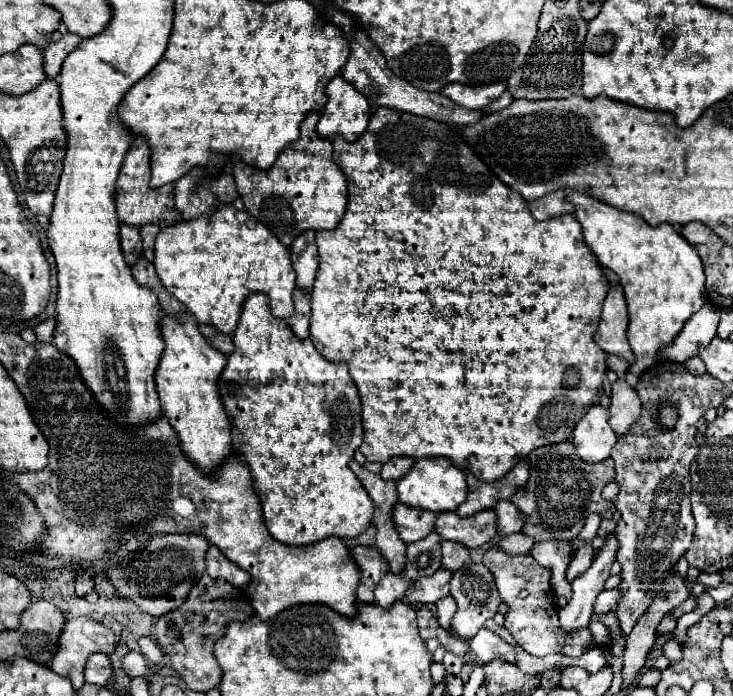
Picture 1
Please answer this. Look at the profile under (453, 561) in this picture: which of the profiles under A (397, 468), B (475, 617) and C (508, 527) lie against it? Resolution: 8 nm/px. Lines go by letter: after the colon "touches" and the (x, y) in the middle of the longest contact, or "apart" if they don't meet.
A: apart
B: touches (461, 568)
C: apart

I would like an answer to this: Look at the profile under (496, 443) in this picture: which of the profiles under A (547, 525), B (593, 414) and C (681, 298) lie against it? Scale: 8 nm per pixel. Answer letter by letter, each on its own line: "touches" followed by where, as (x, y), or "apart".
A: touches (546, 444)
B: touches (581, 418)
C: touches (585, 242)

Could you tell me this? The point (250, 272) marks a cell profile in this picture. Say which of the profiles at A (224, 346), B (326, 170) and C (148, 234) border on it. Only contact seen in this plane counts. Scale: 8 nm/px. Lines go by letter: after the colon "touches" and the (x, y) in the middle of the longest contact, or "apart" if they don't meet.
A: touches (215, 328)
B: touches (267, 229)
C: touches (153, 245)

